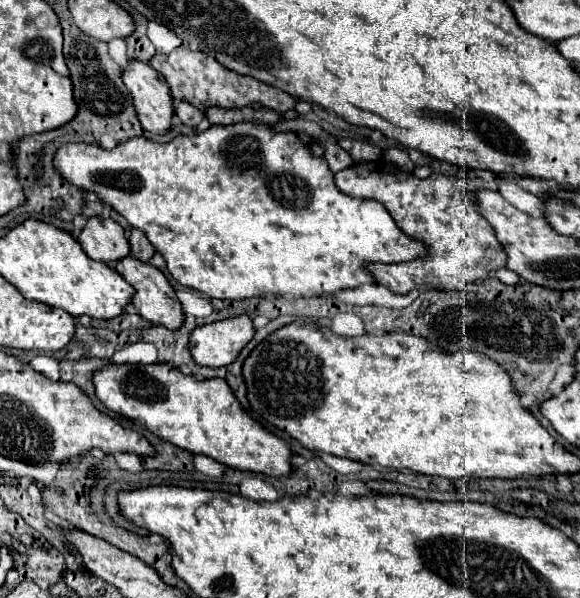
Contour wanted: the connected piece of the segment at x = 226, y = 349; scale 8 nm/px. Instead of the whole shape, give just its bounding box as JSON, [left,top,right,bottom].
[189,314,253,368]

